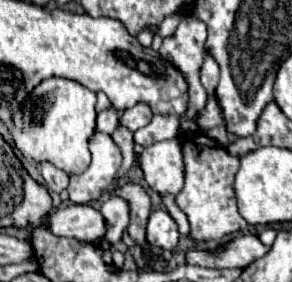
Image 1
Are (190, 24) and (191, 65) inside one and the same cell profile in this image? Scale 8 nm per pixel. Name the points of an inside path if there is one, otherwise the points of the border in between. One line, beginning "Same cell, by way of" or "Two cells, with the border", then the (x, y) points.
Same cell, by way of (192, 50)

